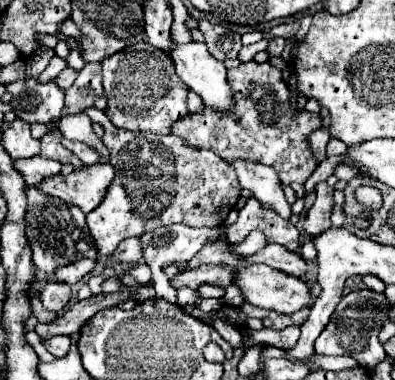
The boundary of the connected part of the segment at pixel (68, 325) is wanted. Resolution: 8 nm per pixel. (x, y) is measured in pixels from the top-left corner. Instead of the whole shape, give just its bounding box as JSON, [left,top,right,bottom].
[36,293,128,341]

